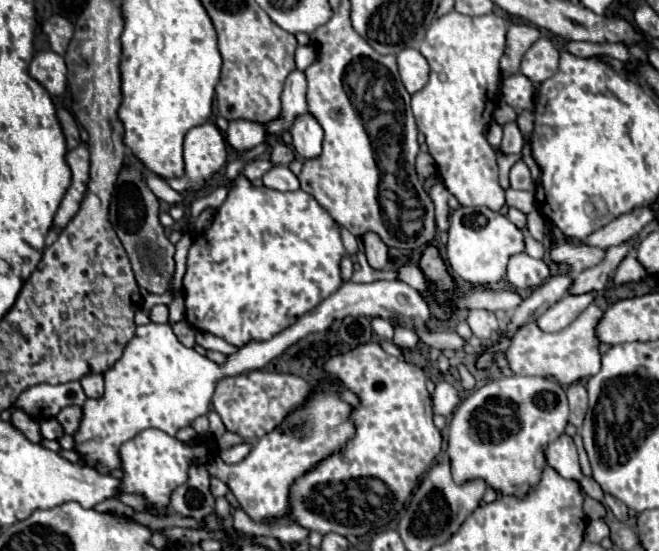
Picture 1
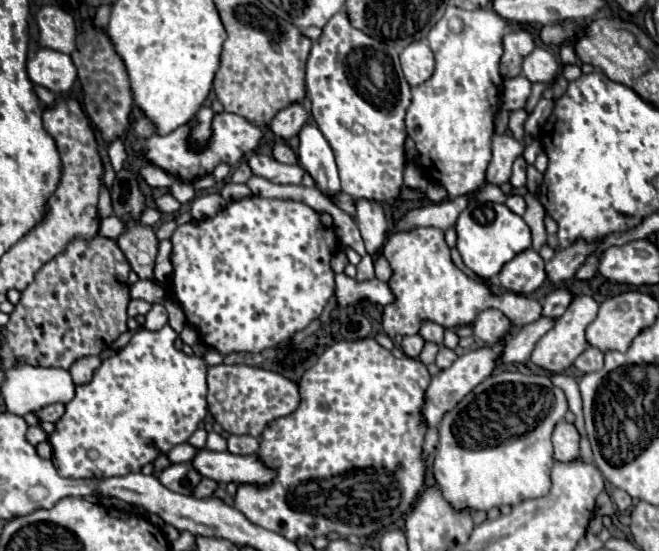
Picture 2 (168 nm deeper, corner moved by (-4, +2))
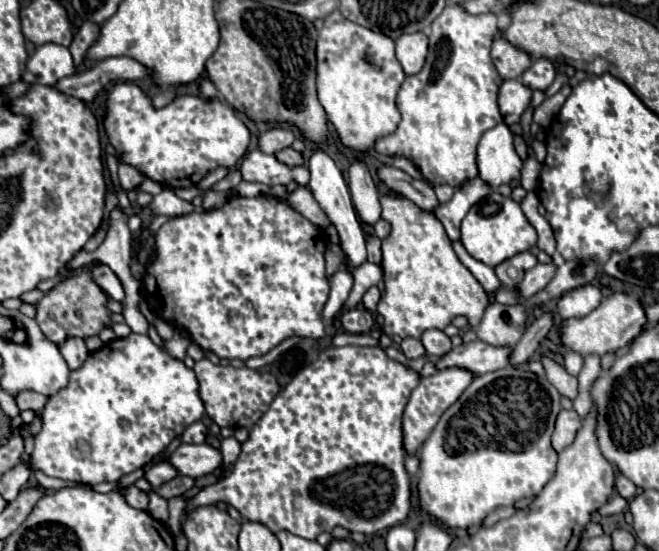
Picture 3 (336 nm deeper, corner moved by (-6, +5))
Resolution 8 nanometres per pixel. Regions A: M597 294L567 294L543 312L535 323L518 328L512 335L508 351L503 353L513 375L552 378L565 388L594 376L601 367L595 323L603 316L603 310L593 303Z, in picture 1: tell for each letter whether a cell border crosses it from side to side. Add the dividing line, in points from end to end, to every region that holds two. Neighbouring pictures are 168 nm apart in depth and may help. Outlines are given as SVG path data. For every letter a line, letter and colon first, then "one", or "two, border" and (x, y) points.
A: two, border (592, 303), (569, 324), (557, 331), (543, 331), (534, 323)

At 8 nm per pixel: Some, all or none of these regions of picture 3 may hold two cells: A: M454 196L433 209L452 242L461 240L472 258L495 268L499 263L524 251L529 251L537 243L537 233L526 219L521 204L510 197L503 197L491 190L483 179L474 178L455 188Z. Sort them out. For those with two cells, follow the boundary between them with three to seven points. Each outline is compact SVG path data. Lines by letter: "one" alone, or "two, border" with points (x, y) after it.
A: two, border (491, 192), (488, 192), (480, 199), (461, 219), (461, 239)

